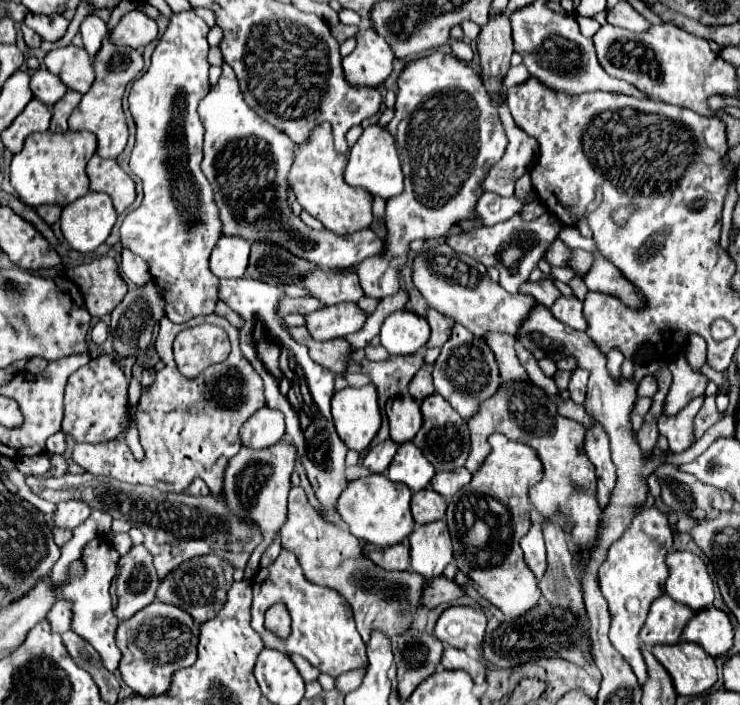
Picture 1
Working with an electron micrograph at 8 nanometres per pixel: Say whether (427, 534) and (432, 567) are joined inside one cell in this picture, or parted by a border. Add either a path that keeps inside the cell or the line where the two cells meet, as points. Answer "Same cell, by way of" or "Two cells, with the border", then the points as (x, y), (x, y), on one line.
Same cell, by way of (430, 551)

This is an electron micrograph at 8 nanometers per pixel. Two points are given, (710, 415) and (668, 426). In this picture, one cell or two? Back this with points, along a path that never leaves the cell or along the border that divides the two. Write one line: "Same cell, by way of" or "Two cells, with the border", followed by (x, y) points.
Two cells, with the border (696, 440), (694, 435), (694, 419), (696, 418), (696, 415), (700, 412), (700, 409), (702, 408), (705, 396)

